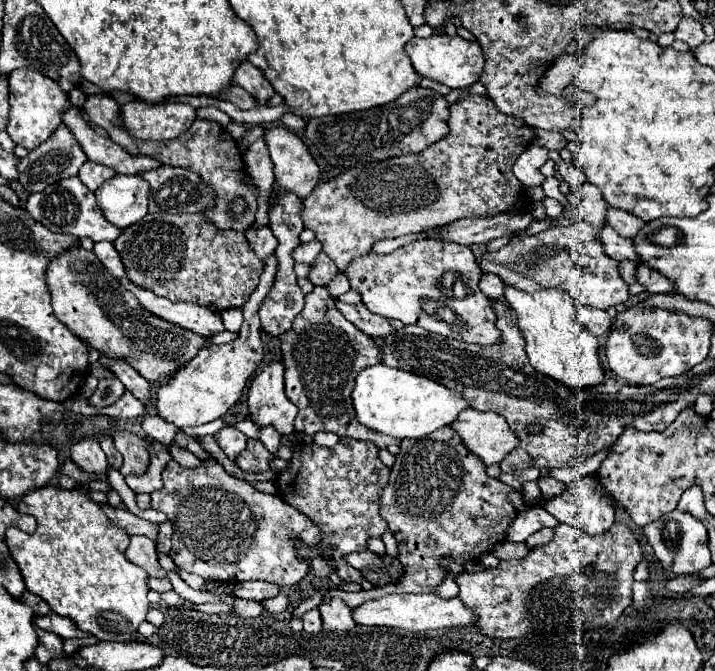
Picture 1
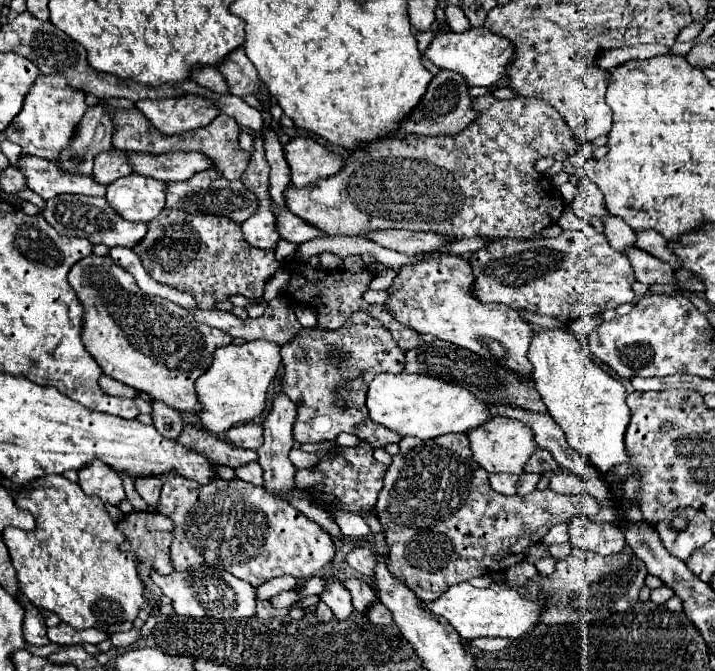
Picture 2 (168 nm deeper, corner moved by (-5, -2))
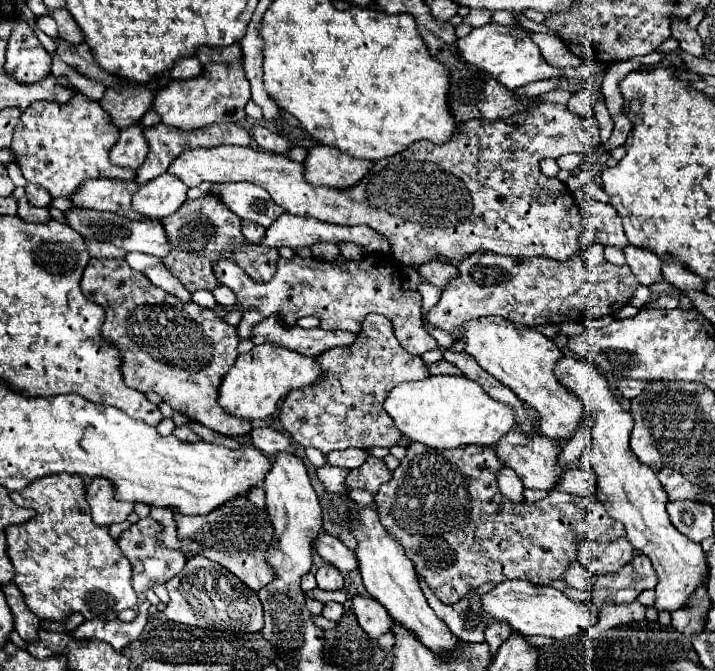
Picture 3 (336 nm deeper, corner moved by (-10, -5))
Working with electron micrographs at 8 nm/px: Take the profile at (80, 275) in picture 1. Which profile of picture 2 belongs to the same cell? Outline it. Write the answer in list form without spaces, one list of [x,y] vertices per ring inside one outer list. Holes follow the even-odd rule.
[[[91,254],[79,260],[69,272],[69,284],[85,308],[83,344],[109,378],[121,384],[127,384],[139,392],[145,392],[151,398],[179,412],[197,414],[201,410],[201,404],[195,392],[195,380],[211,366],[215,348],[231,344],[233,338],[227,332],[219,328],[211,328],[207,324],[199,324],[189,310],[165,298],[143,294],[135,278],[131,278],[131,274],[121,266],[115,266],[115,262],[109,256]]]

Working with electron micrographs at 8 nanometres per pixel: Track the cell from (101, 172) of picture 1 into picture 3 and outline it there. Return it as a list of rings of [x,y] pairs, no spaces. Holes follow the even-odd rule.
[[[132,125],[132,127],[126,127],[120,131],[120,139],[110,149],[110,161],[114,165],[136,171],[144,163],[146,153],[148,153],[148,143],[142,135],[142,127]]]

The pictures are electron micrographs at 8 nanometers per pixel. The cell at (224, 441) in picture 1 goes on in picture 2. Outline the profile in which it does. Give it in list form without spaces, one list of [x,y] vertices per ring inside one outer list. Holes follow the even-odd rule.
[[[241,424],[241,426],[233,426],[231,430],[225,432],[225,438],[239,446],[239,448],[247,448],[247,450],[257,450],[263,444],[263,428],[257,424]]]

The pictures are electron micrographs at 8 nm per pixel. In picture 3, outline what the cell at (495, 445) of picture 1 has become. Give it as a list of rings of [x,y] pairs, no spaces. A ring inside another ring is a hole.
[[[512,429],[496,443],[494,451],[506,467],[516,471],[516,475],[520,477],[520,481],[524,483],[526,489],[554,489],[558,477],[562,475],[562,469],[556,467],[558,453],[562,449],[548,437],[536,437],[536,439],[534,437],[524,437],[524,433],[516,433]]]

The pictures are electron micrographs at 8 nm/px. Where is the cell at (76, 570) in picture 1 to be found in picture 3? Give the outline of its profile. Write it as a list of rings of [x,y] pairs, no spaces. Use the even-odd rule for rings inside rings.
[[[68,473],[48,475],[22,491],[12,491],[10,499],[18,507],[36,511],[32,521],[6,529],[6,553],[16,569],[14,583],[34,615],[62,621],[62,617],[80,613],[84,619],[114,621],[120,611],[134,609],[140,603],[130,585],[132,569],[128,559],[122,557],[110,531],[92,521],[82,477]]]

